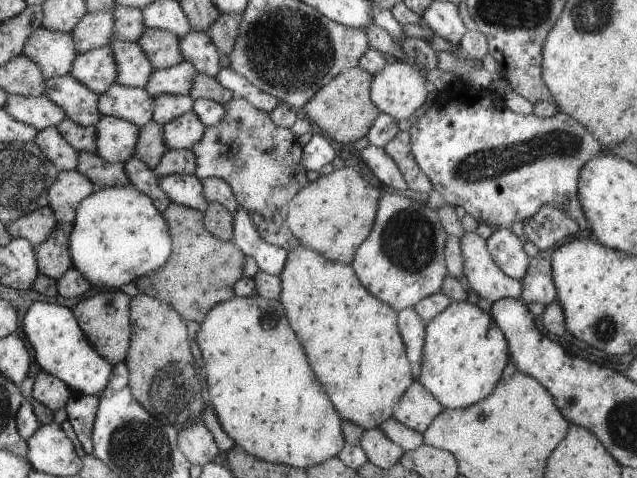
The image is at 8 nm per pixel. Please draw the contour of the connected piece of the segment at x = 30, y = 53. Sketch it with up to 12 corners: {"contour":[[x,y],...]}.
{"contour":[[41,26],[22,54],[45,78],[70,74],[79,52],[69,32]]}

